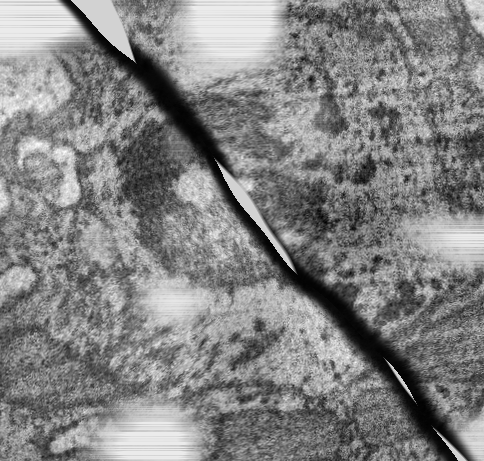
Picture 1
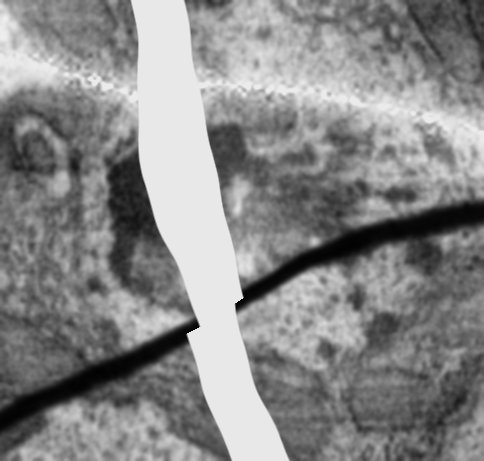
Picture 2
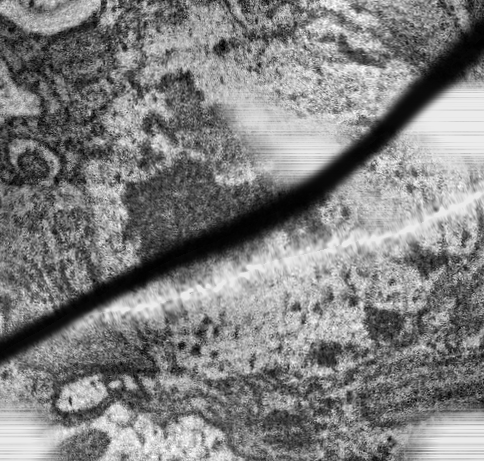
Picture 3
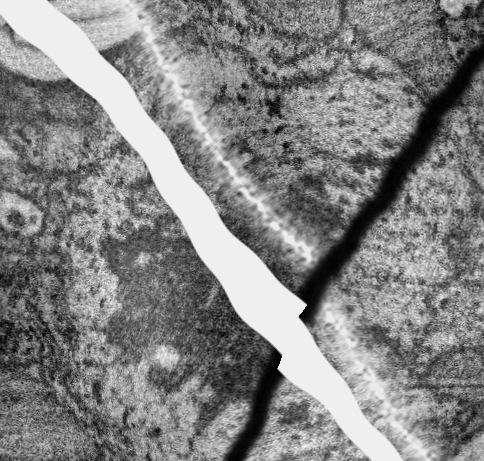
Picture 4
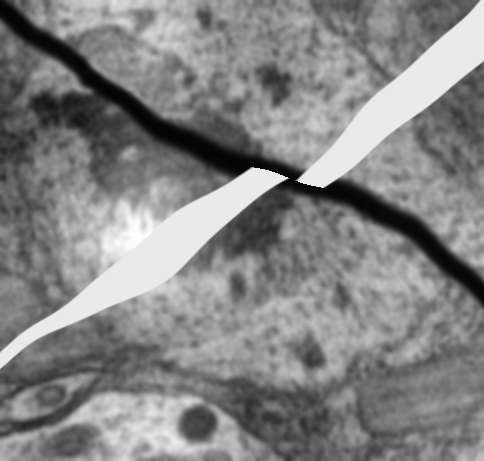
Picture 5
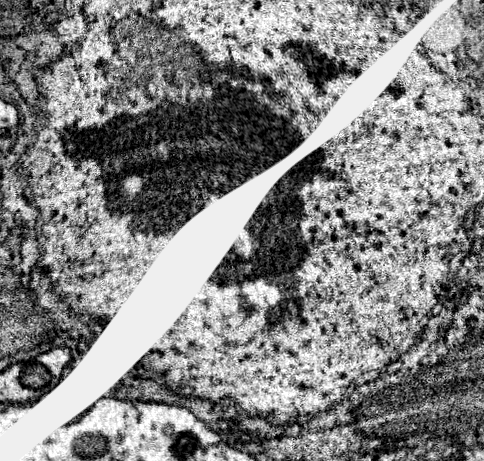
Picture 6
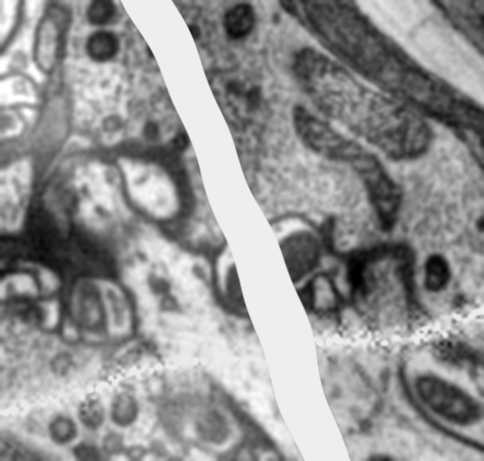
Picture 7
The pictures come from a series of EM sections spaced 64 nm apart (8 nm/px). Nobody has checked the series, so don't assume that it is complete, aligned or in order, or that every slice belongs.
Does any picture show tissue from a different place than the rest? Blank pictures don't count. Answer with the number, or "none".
7

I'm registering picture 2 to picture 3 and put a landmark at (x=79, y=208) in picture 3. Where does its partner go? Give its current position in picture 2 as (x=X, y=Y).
(x=70, y=194)

